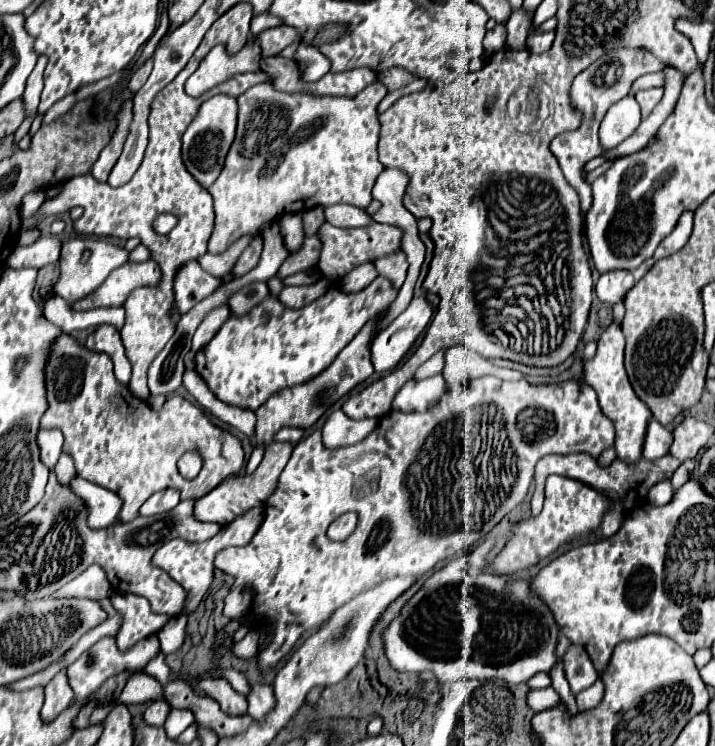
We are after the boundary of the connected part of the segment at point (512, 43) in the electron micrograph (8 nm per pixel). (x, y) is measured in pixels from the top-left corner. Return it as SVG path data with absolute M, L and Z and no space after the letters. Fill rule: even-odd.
M517 9L511 13L511 19L507 21L507 45L511 49L525 49L525 39L529 35L529 23L531 15L523 9Z

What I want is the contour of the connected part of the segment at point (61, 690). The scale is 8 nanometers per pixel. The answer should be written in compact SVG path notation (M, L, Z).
M61 671L47 687L45 687L45 705L41 709L41 721L51 723L61 711L73 705L73 691L69 687L65 671Z

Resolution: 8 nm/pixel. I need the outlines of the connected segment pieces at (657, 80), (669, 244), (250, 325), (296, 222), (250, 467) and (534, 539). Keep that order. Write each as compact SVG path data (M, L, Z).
M659 71L659 73L645 75L643 79L637 79L635 81L635 87L631 89L631 93L635 93L637 89L643 89L643 87L663 87L663 85L665 85L665 73Z
M687 211L687 215L683 215L683 219L679 219L677 227L659 245L665 249L665 257L677 253L687 243L691 229L693 229L693 215Z
M377 277L369 287L359 293L343 293L339 287L331 287L323 297L303 309L283 309L283 305L277 301L269 307L257 305L247 315L231 313L217 335L209 341L209 345L205 345L195 355L195 371L203 377L209 391L219 401L239 409L257 411L267 401L267 397L275 395L277 391L307 383L309 379L325 371L327 365L333 363L335 357L341 353L341 349L359 333L359 329L377 313L387 309L395 301L395 297L397 289L391 285L391 281L385 277Z
M283 215L281 217L281 233L283 233L283 239L287 243L287 249L291 253L295 253L305 239L301 215Z
M260 446L254 448L253 453L251 454L250 459L246 465L246 473L252 474L255 472L259 464L261 463L264 455L264 449Z
M551 475L545 487L543 511L537 517L531 517L529 521L521 521L513 527L511 539L493 561L493 569L497 573L513 573L519 569L527 569L535 565L539 559L553 553L559 545L571 541L573 537L589 537L595 531L595 525L601 523L607 507L609 501L599 493L595 493L595 489L567 477Z

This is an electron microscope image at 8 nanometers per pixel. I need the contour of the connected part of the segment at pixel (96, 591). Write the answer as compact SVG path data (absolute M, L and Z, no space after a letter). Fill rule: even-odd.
M91 565L87 571L83 571L79 577L75 577L71 583L63 585L59 591L53 593L53 597L85 597L85 599L103 599L109 597L109 581L105 577L105 571L99 565Z

